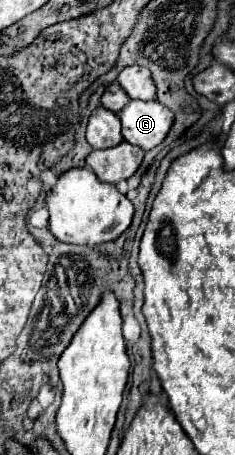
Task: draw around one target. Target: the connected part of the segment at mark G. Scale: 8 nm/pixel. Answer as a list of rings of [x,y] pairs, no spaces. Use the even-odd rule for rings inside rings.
[[[131,101],[119,111],[123,137],[145,151],[163,143],[173,125],[173,113],[159,101]]]

